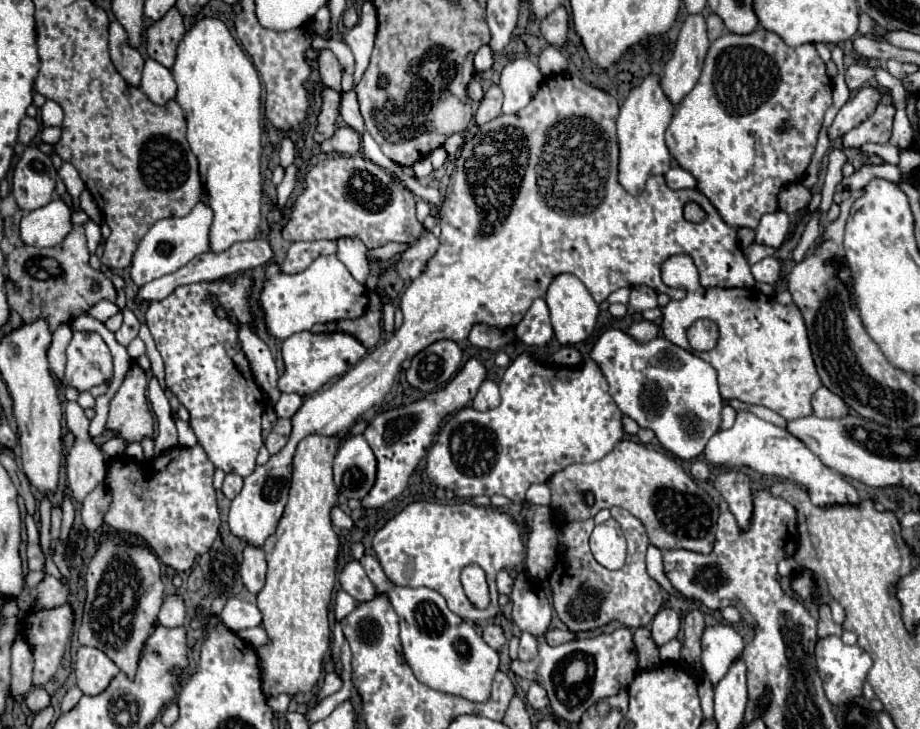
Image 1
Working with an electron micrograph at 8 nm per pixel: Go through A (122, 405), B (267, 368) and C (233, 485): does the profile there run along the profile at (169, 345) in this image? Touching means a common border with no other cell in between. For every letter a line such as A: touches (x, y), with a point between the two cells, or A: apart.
A: apart
B: touches (249, 362)
C: touches (235, 473)

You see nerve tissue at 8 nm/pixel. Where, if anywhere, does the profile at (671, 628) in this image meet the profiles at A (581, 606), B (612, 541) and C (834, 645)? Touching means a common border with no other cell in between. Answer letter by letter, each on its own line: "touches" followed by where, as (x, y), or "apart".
A: touches (655, 615)
B: apart
C: apart

